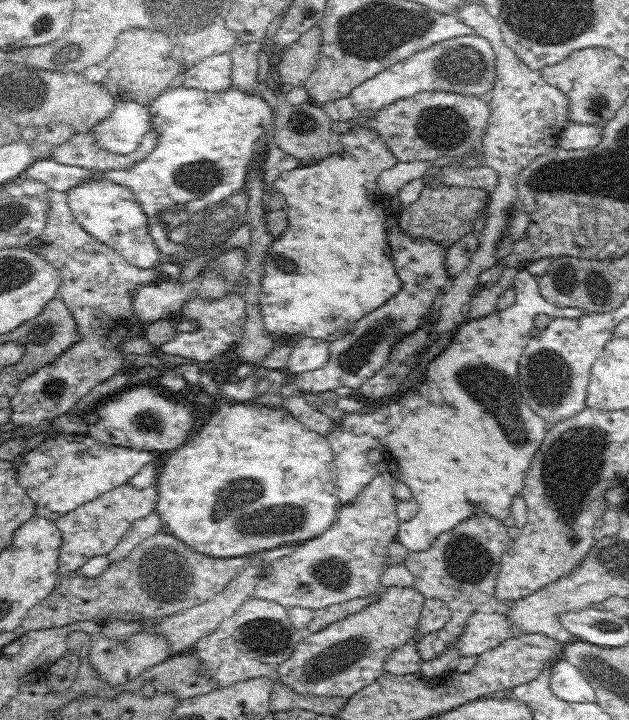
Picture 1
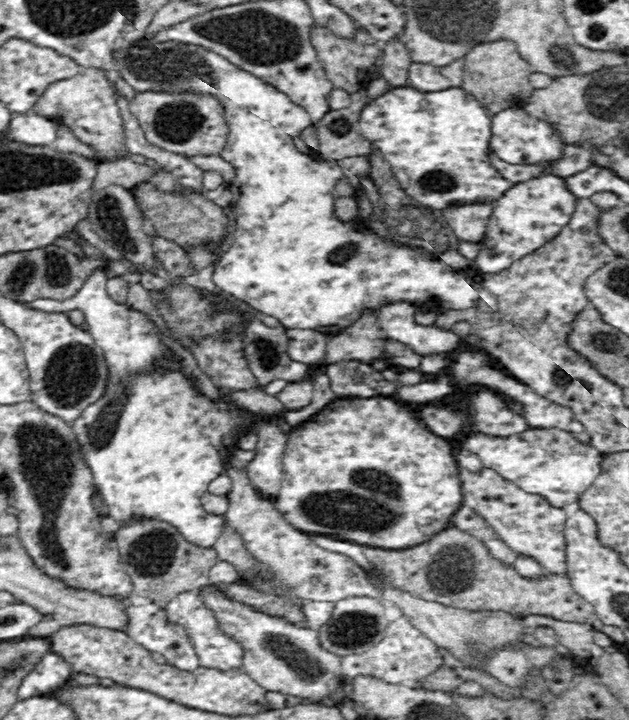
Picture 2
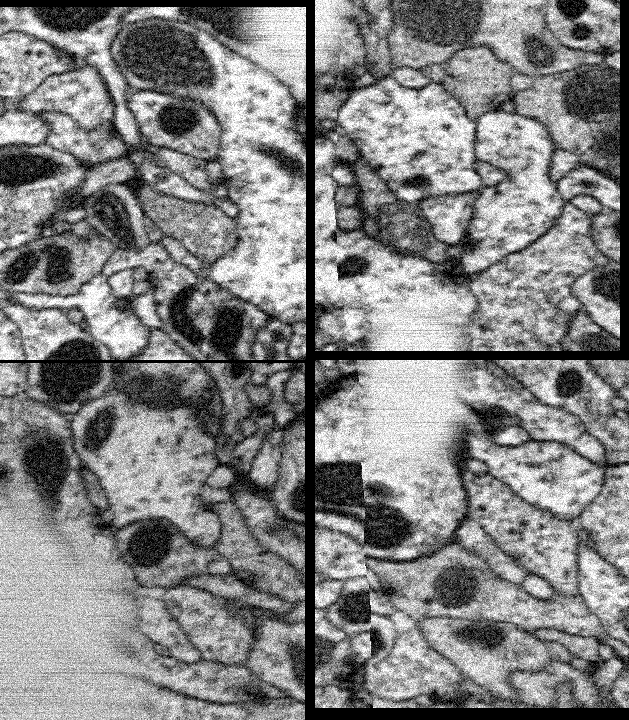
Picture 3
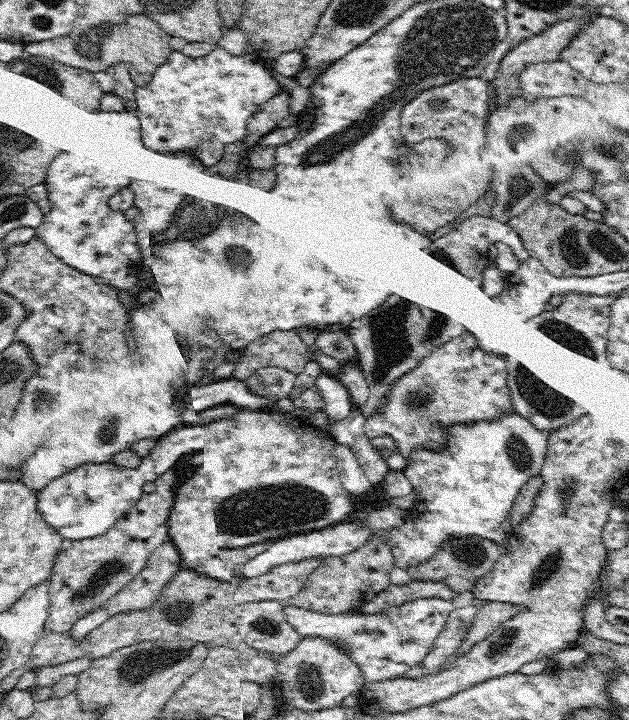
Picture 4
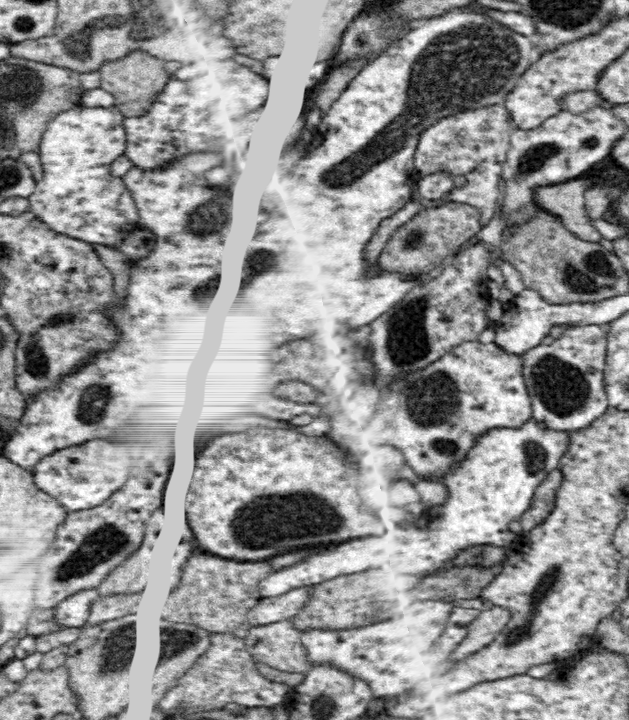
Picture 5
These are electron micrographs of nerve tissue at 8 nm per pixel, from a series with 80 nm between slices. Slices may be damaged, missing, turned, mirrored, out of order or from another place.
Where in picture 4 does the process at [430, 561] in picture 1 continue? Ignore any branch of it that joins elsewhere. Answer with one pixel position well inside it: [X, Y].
[461, 562]

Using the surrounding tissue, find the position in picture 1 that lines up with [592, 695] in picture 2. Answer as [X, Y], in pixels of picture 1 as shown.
[27, 702]

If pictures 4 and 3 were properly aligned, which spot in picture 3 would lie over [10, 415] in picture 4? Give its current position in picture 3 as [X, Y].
[607, 384]

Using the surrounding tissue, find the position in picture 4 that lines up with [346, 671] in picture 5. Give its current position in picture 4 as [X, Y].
[333, 656]

